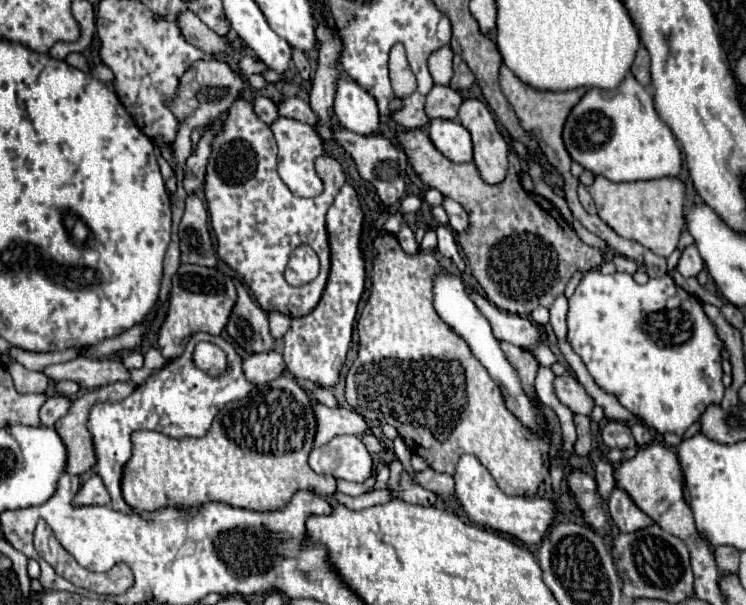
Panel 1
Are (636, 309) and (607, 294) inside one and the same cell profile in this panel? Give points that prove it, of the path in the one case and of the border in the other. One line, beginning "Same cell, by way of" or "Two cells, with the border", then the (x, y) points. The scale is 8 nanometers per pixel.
Same cell, by way of (617, 313)

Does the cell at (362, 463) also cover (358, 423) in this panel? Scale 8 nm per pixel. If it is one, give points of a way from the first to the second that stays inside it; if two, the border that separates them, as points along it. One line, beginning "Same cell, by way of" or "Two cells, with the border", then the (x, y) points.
Two cells, with the border (313, 448), (321, 448), (322, 446), (324, 446), (324, 444), (327, 444), (330, 440), (332, 440), (334, 436), (354, 435), (361, 437)

